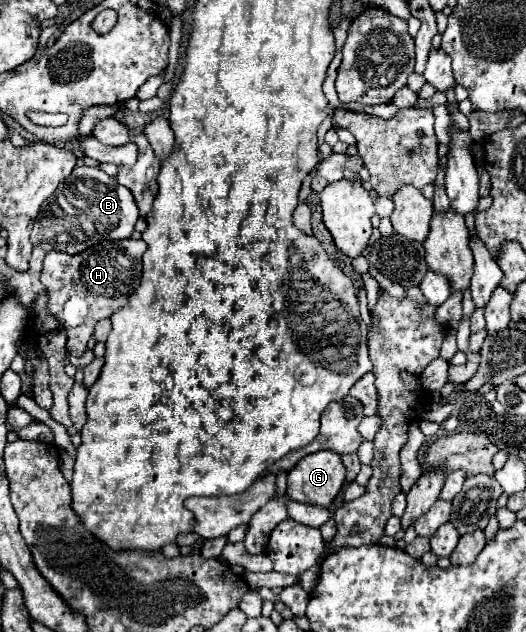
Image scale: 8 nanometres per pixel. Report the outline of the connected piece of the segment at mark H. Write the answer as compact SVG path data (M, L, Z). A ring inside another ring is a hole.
M126 238L96 244L74 256L54 250L46 254L40 282L48 292L48 312L56 316L68 334L66 350L72 356L80 358L86 352L86 344L94 332L96 322L120 310L128 294L138 288L144 250L144 240Z

